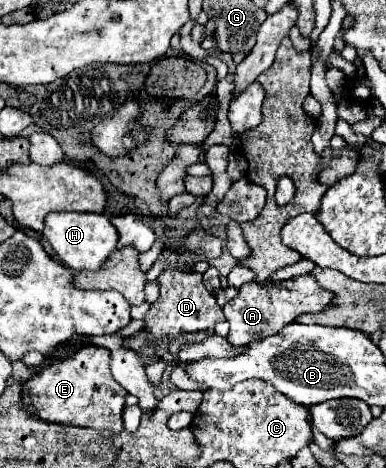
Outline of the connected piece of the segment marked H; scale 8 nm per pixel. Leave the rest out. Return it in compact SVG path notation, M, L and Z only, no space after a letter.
M50 213L46 217L46 227L42 235L54 247L58 259L72 271L98 271L106 265L112 251L118 249L118 233L106 215L94 213Z

